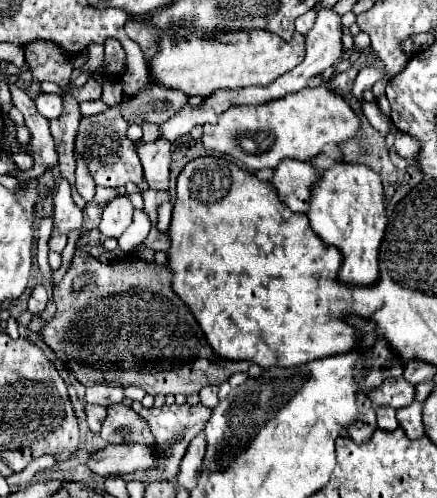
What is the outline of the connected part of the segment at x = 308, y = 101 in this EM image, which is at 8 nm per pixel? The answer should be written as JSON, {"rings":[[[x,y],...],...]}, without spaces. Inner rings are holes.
{"rings":[[[317,85],[305,87],[303,91],[285,95],[283,99],[275,99],[271,103],[229,107],[219,117],[219,123],[203,127],[205,133],[201,141],[207,149],[231,155],[247,165],[247,169],[259,171],[265,167],[275,169],[285,157],[311,161],[325,145],[347,143],[351,135],[359,133],[359,127],[361,119],[351,109],[349,101],[327,85]]]}

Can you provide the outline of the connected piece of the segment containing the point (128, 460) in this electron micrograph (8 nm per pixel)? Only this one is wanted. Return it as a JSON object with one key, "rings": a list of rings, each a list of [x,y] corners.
{"rings":[[[107,445],[105,449],[91,453],[87,467],[101,475],[125,475],[135,471],[147,471],[155,463],[155,451],[143,445]]]}

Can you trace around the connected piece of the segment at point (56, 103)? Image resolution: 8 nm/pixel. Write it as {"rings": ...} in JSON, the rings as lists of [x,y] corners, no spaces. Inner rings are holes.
{"rings":[[[39,93],[35,97],[35,105],[39,109],[39,113],[47,119],[59,119],[63,113],[63,99],[55,93],[47,95],[47,93]]]}

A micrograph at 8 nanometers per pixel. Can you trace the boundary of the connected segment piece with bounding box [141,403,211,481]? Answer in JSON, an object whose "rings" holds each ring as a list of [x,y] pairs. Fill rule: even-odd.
{"rings":[[[189,404],[182,405],[163,405],[163,407],[155,407],[155,409],[143,409],[141,417],[145,417],[149,421],[149,427],[151,427],[151,433],[155,435],[155,449],[159,451],[157,455],[157,469],[163,471],[163,477],[173,481],[175,475],[179,473],[179,463],[181,463],[181,457],[185,455],[187,451],[187,445],[191,443],[191,439],[195,435],[199,435],[205,425],[207,425],[207,419],[211,417],[211,409],[203,407],[203,405],[195,405],[195,407],[189,407]]]}

